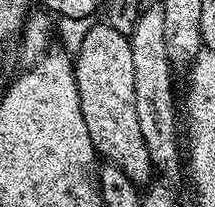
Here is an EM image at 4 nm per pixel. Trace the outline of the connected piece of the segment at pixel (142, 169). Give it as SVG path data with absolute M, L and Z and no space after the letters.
M100 21L82 37L77 55L75 51L73 72L79 89L83 121L87 121L87 133L91 133L98 156L123 169L133 183L145 185L154 178L155 168L148 156L142 130L139 129L138 114L135 113L135 68L131 55L130 36L119 33L109 22Z

